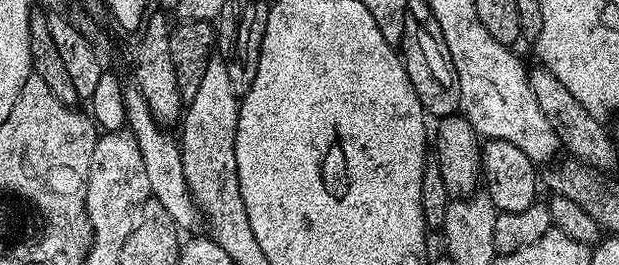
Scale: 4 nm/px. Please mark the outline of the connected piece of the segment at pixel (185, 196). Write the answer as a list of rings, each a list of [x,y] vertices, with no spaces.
[[[125,87],[124,105],[126,106],[126,126],[132,137],[138,142],[138,150],[142,150],[142,162],[146,165],[146,178],[150,182],[151,199],[157,200],[165,207],[170,218],[174,218],[177,229],[201,227],[202,213],[188,192],[186,174],[182,174],[182,158],[177,137],[172,136],[167,127],[157,124],[150,106],[146,106],[146,98],[142,98],[139,88]]]

